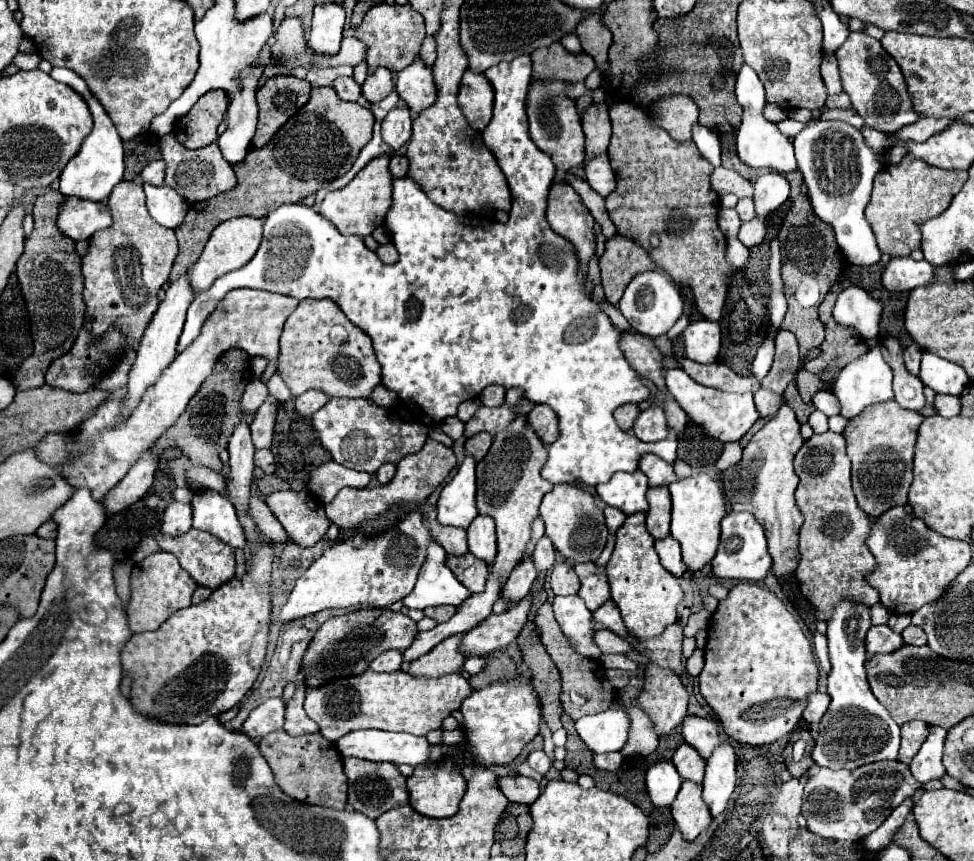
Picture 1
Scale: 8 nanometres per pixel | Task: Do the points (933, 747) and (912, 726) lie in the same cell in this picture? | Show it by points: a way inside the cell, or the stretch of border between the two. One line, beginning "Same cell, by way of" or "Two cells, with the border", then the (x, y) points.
Two cells, with the border (909, 766), (915, 755), (919, 752), (919, 749), (923, 746), (923, 743), (927, 740), (929, 734), (928, 726)

